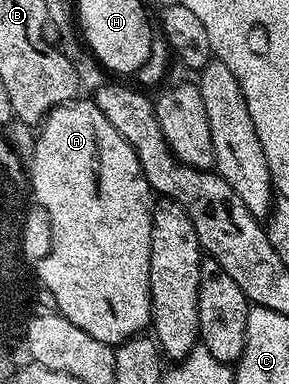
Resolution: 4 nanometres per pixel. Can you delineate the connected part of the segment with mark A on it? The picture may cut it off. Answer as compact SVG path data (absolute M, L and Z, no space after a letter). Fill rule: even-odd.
M75 98L69 104L61 104L46 115L36 132L34 160L28 164L28 184L32 189L33 199L35 196L42 203L42 208L50 219L50 253L39 262L38 276L42 279L41 287L52 290L53 297L56 298L56 309L68 318L68 322L80 326L84 334L92 334L92 338L100 342L117 346L139 335L145 329L142 327L150 324L150 235L155 201L150 200L152 189L148 178L144 178L144 170L140 166L140 158L136 158L136 150L132 150L132 146L124 142L116 126L112 126L112 122L108 122L108 118L100 114L100 106L96 106L93 99L82 99Z

